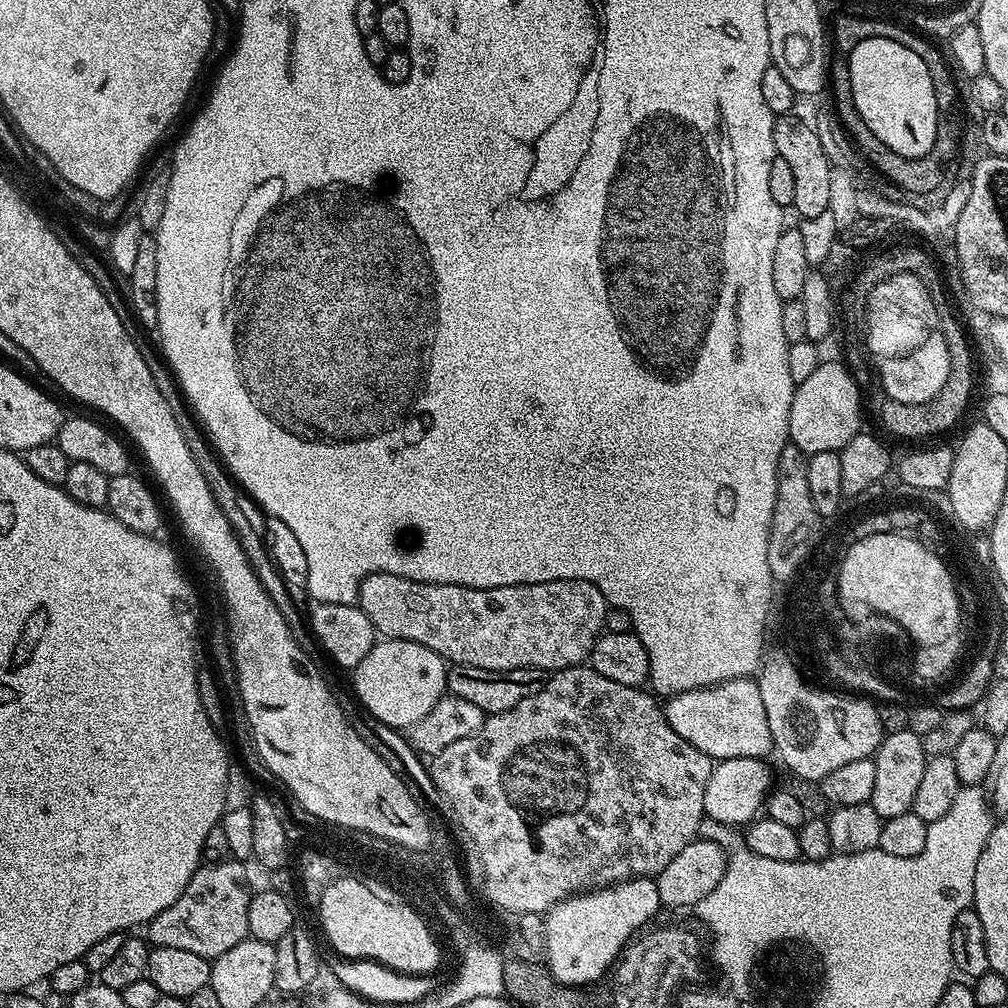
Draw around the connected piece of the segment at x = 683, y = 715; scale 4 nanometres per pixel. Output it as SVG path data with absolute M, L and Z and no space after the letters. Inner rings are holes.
M751 677L680 692L669 697L663 709L675 733L715 761L730 758L764 760L773 753L773 735L770 733L760 685Z

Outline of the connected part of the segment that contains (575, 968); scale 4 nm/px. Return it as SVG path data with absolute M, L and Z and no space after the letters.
M636 876L633 880L594 892L582 892L558 902L544 916L547 970L558 983L575 986L594 983L608 967L607 972L617 963L629 941L661 908L656 880L646 876Z

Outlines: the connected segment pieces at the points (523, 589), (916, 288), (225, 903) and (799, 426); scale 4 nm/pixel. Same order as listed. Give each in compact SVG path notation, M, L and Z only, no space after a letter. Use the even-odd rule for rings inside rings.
M375 572L365 576L360 583L358 606L366 614L366 618L370 618L370 622L376 627L377 633L381 637L390 640L418 642L422 646L434 650L449 665L465 664L466 666L478 666L482 670L541 668L545 674L561 672L564 668L575 668L583 665L591 657L592 647L596 645L597 638L604 632L604 619L610 607L608 601L598 590L598 586L585 580L555 580L554 582L519 584L518 586L502 586L501 588L467 588L453 584L423 584L422 582L414 582L410 578L402 578L398 574L386 574L385 572Z
M893 273L871 288L865 301L864 342L876 358L904 356L917 349L939 327L940 310L936 308L934 294L916 275Z
M221 862L205 863L197 868L186 890L178 894L178 902L166 906L162 914L148 921L146 939L149 945L175 946L178 950L190 950L213 961L226 954L230 946L238 946L238 942L249 939L250 887L244 877L244 867L240 862Z
M821 359L818 370L813 370L806 377L806 382L795 385L788 423L789 441L810 457L823 452L839 452L846 446L846 442L850 442L850 438L854 438L860 431L860 388L856 385L851 370L836 360Z

